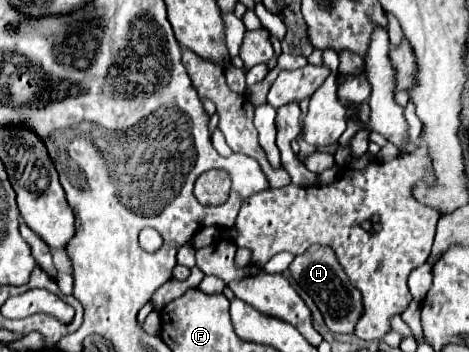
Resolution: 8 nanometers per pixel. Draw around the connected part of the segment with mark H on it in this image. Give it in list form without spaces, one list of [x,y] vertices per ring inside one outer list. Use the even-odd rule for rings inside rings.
[[[311,246],[303,256],[295,256],[295,260],[289,266],[291,276],[295,282],[313,298],[319,312],[323,314],[323,320],[331,332],[349,334],[355,330],[355,324],[359,322],[363,314],[363,302],[361,292],[349,282],[345,270],[337,262],[337,256],[327,246]]]

